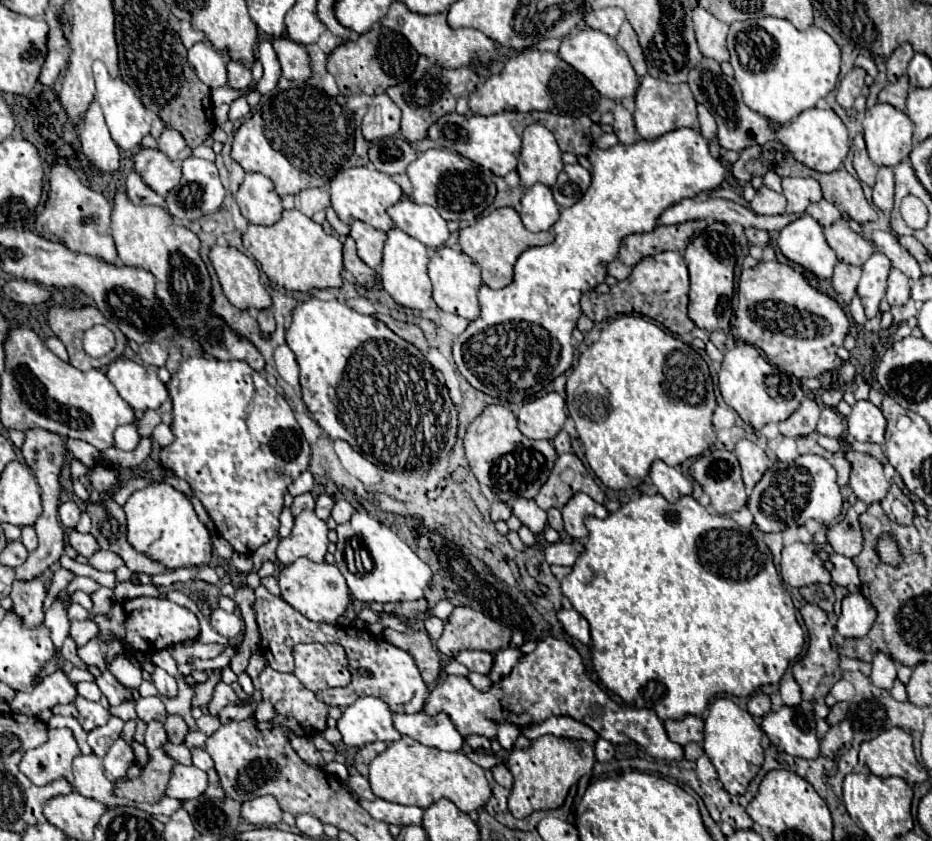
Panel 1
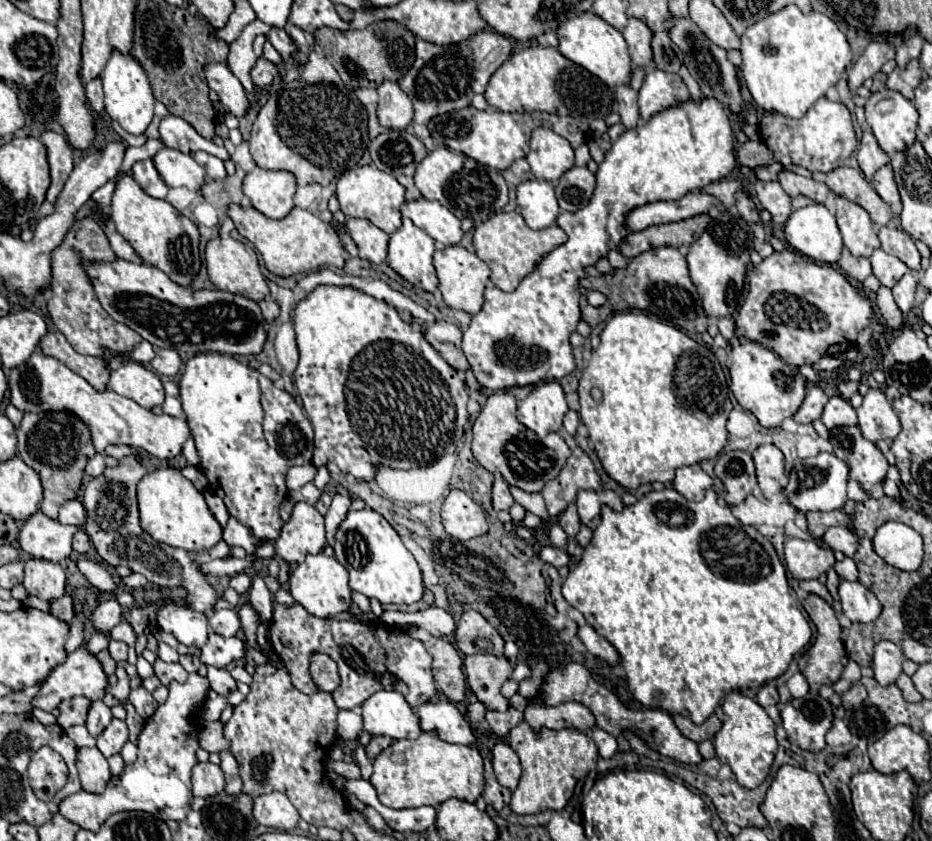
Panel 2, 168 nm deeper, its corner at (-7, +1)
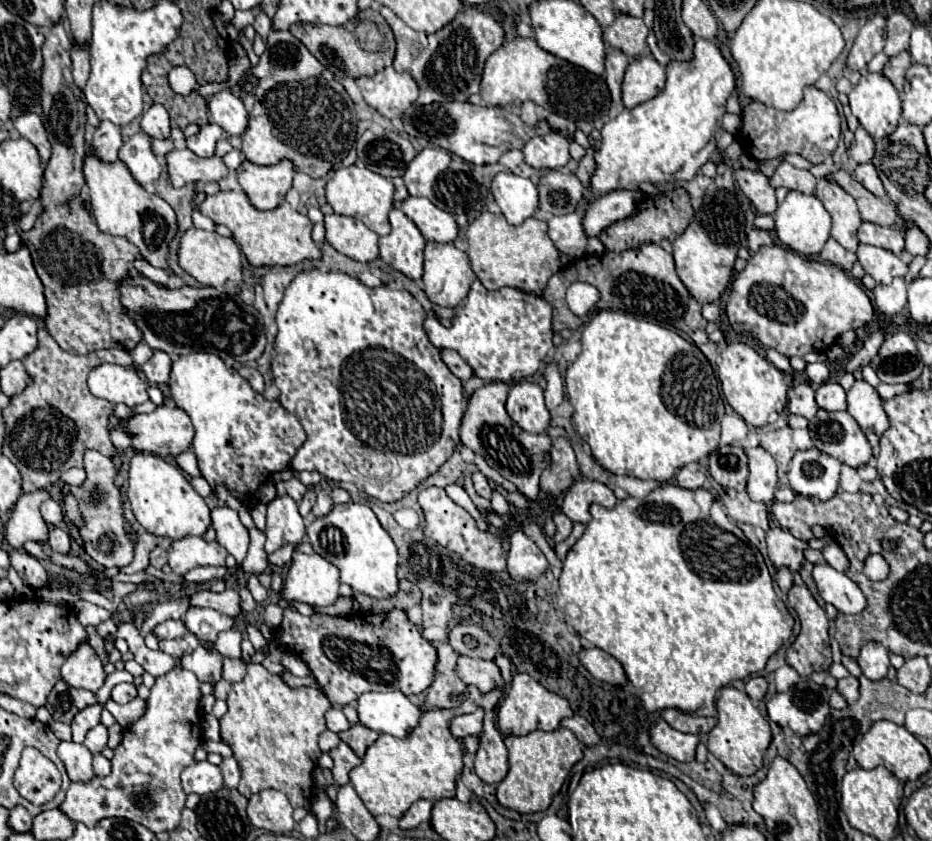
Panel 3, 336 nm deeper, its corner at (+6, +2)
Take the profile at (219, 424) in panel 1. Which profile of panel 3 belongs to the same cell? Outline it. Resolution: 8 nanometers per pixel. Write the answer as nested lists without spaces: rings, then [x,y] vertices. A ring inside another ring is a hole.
[[[192,352],[180,356],[172,364],[168,386],[172,390],[172,398],[176,406],[182,408],[194,424],[196,434],[194,434],[192,450],[198,456],[200,472],[204,474],[210,486],[222,482],[238,498],[252,500],[252,494],[258,490],[258,486],[266,482],[274,472],[286,470],[296,450],[306,442],[306,432],[294,414],[284,410],[278,402],[268,402],[262,394],[256,394],[250,388],[250,384],[238,372],[228,370],[226,364],[216,354]]]

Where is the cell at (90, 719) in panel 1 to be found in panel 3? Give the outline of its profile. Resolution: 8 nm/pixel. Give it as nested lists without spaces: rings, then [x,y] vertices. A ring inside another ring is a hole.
[[[94,704],[94,706],[80,710],[74,716],[74,720],[72,720],[72,740],[74,742],[84,742],[86,732],[100,722],[100,712],[102,712],[102,706]]]

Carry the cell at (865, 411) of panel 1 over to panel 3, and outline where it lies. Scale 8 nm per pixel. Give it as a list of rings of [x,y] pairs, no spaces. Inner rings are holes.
[[[856,380],[848,390],[848,412],[866,434],[876,432],[880,436],[884,430],[888,430],[888,416],[882,408],[882,398],[864,380]]]

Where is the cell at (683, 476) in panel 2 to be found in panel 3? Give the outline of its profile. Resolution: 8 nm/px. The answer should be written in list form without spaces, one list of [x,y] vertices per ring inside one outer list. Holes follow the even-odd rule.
[[[682,468],[682,470],[676,474],[676,482],[678,482],[678,486],[682,486],[682,488],[696,490],[696,488],[702,488],[702,486],[704,486],[706,476],[704,476],[702,472],[690,472],[688,468]]]

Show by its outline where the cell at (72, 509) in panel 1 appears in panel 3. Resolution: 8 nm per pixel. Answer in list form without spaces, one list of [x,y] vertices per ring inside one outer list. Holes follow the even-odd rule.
[[[44,500],[40,506],[42,518],[48,526],[62,526],[64,524],[64,514],[62,514],[62,506],[56,500]]]

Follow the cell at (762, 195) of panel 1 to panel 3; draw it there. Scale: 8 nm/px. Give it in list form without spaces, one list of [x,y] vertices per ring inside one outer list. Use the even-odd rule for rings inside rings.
[[[740,168],[734,172],[734,178],[742,192],[750,198],[750,202],[756,206],[758,212],[774,214],[776,212],[776,196],[774,188],[770,186],[770,180],[760,170],[748,170]]]

